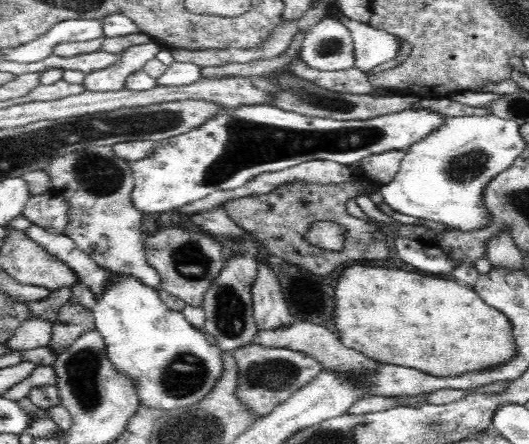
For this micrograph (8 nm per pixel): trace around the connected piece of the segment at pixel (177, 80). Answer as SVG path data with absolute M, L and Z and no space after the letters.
M162 48L162 50L155 55L155 58L168 67L166 73L163 73L163 76L158 80L158 85L181 87L181 85L191 85L191 83L199 81L202 77L202 67L195 65L195 63L175 62L172 51L167 48Z

